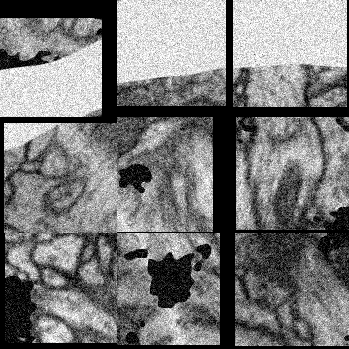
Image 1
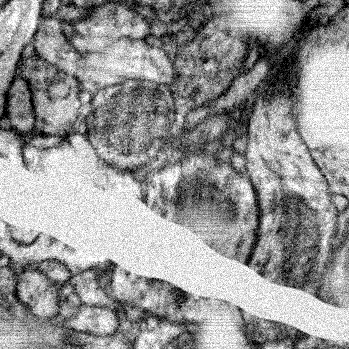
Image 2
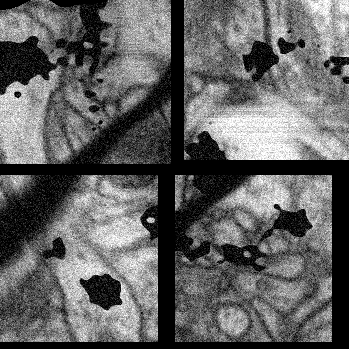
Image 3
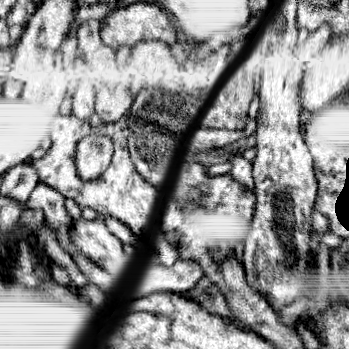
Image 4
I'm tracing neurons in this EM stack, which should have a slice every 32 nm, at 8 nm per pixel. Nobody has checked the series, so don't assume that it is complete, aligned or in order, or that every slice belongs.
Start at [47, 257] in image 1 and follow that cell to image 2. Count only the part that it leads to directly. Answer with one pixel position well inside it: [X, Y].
[34, 289]

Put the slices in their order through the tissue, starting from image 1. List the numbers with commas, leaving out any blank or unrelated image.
1, 4, 3, 2

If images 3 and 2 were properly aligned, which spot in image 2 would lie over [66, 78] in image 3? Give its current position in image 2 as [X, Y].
[41, 27]

